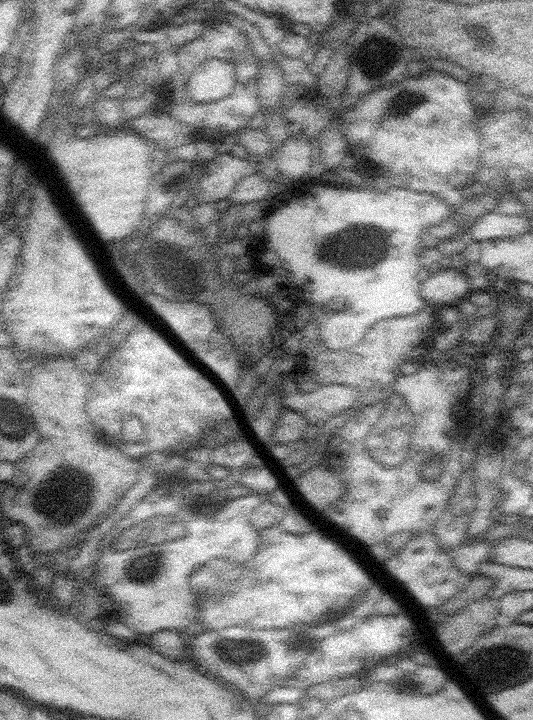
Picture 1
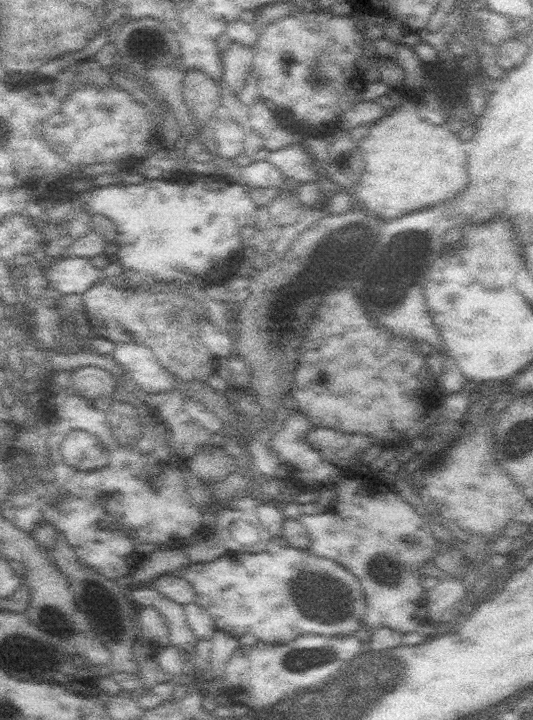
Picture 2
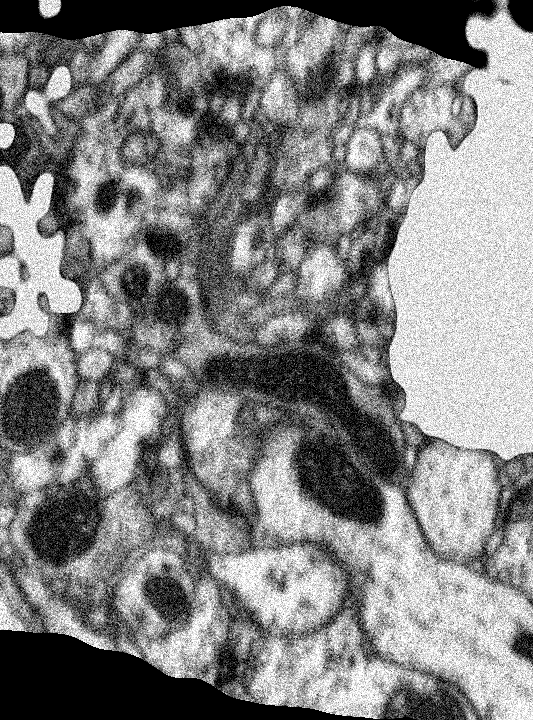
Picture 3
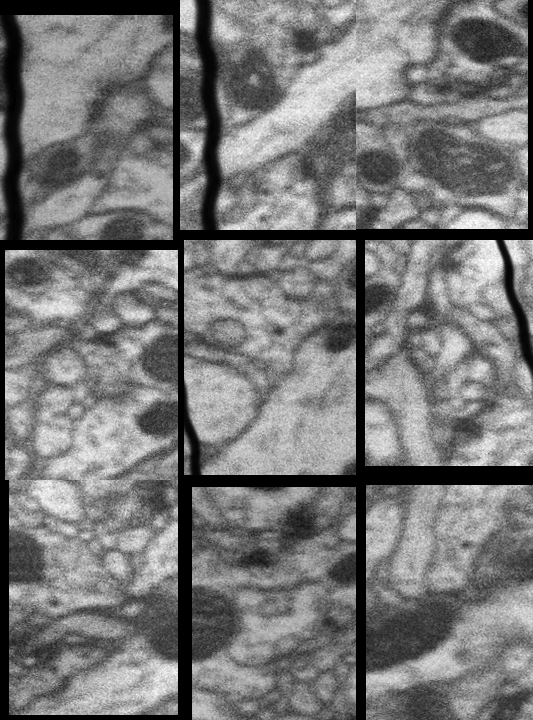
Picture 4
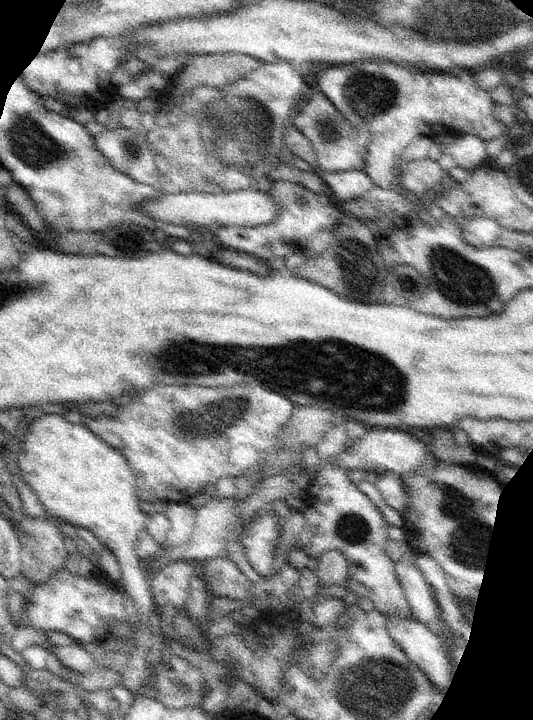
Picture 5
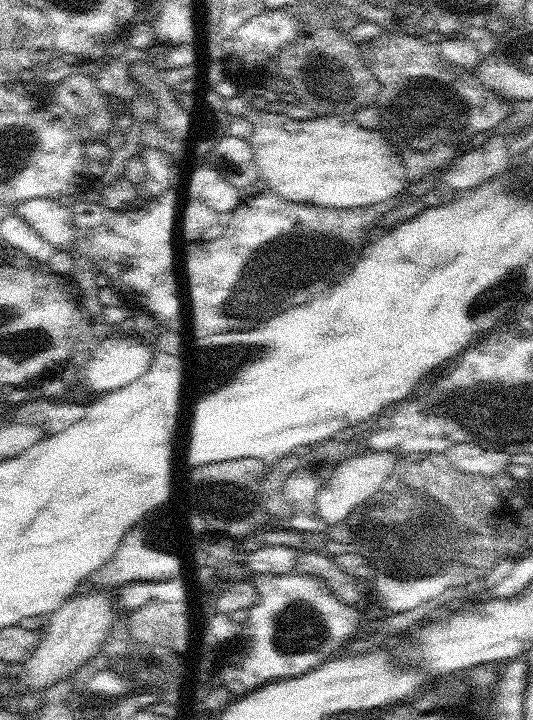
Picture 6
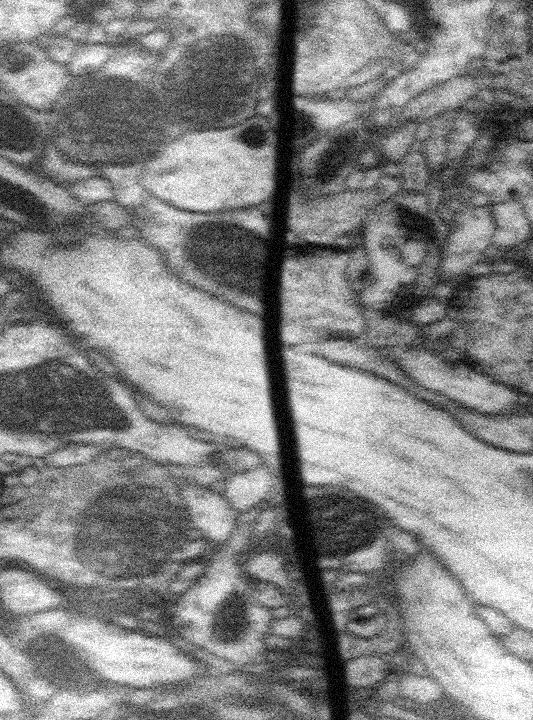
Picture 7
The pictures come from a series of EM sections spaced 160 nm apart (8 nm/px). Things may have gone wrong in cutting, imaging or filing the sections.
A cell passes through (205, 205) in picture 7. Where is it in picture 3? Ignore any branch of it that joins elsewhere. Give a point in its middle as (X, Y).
(453, 491)

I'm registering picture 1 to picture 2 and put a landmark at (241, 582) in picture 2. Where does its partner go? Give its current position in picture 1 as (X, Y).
(311, 565)

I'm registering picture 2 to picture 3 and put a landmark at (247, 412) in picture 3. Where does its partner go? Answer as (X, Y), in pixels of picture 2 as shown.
(319, 377)

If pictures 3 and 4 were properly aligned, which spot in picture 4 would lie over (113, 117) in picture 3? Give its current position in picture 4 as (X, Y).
(388, 33)

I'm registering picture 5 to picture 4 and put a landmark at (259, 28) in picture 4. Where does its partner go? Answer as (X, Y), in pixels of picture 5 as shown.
(191, 126)

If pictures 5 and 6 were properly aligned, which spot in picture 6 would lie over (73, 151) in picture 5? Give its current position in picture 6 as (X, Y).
(532, 431)

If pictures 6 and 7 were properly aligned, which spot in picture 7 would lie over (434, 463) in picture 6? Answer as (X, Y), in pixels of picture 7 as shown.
(101, 462)

